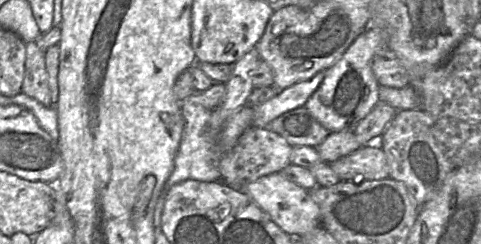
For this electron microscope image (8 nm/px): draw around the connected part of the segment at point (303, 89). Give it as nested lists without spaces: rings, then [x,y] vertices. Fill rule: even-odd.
[[[325,71],[312,78],[297,82],[278,93],[268,101],[254,106],[253,119],[250,126],[266,128],[267,125],[280,115],[303,107],[311,95],[317,90],[324,79]]]

